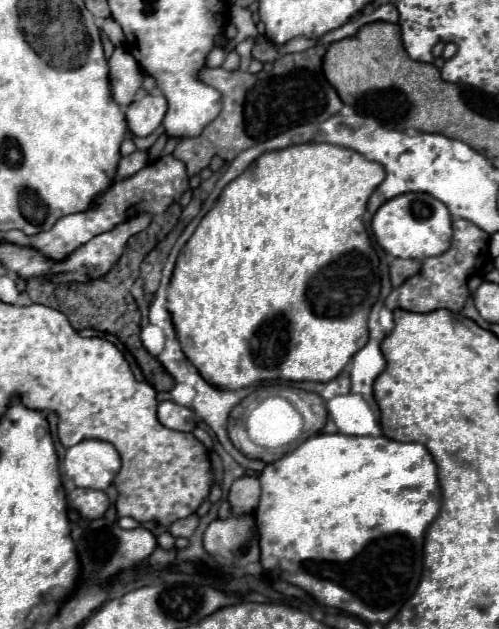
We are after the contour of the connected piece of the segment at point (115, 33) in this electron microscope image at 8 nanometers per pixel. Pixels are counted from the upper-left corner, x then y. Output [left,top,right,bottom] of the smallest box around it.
[102,19,124,47]

